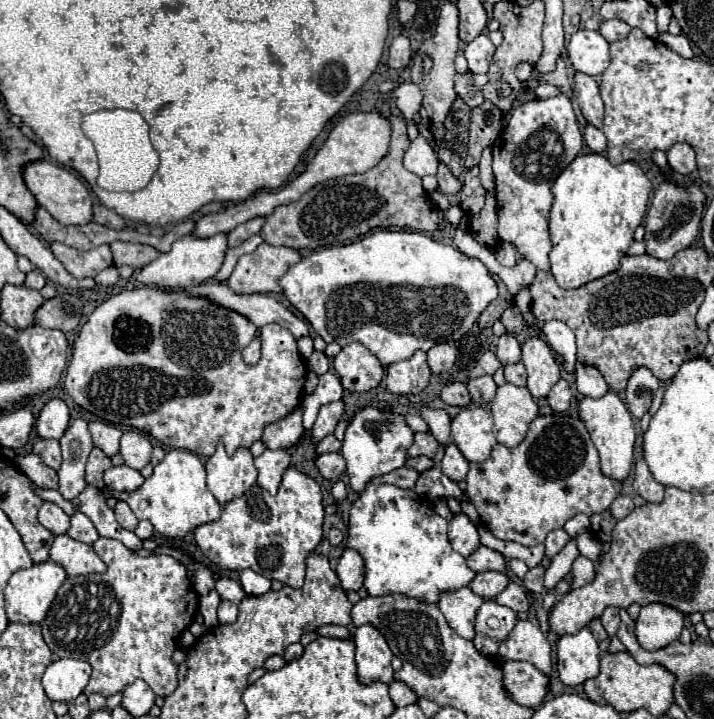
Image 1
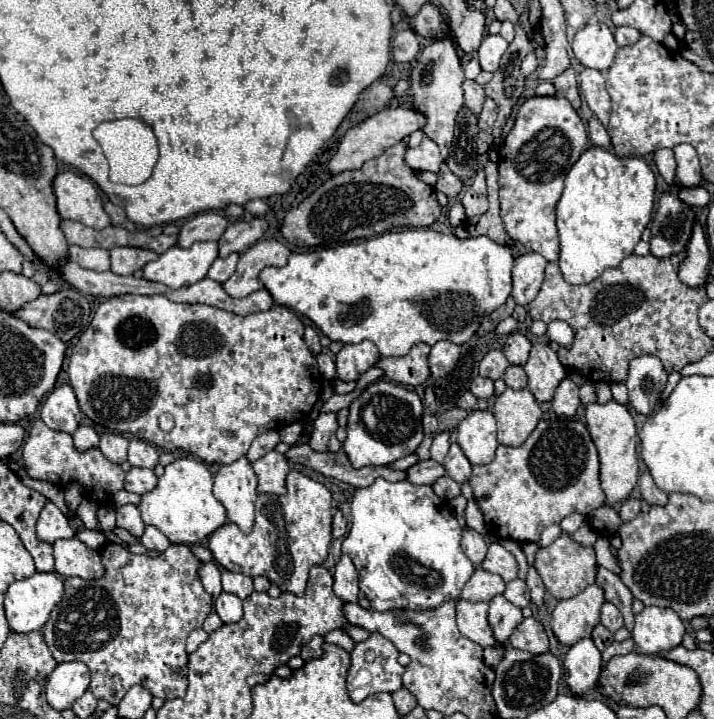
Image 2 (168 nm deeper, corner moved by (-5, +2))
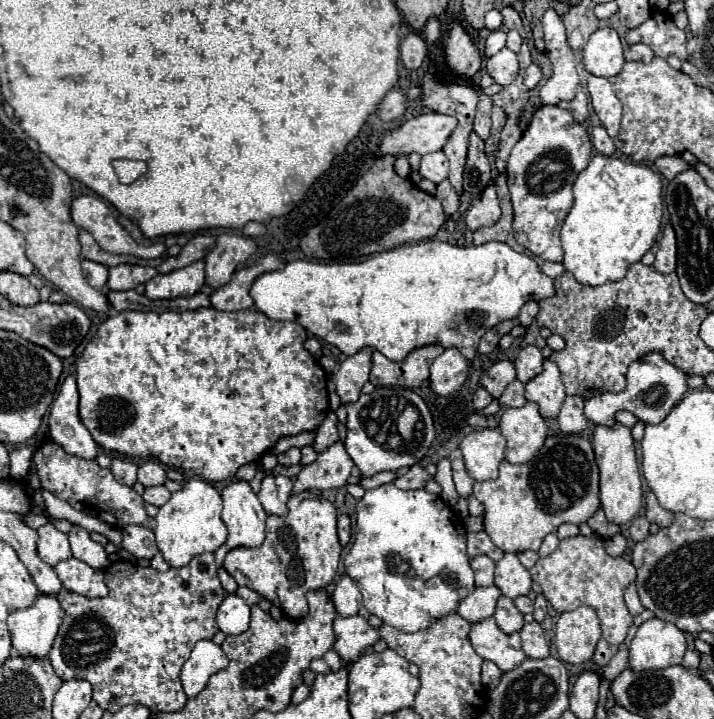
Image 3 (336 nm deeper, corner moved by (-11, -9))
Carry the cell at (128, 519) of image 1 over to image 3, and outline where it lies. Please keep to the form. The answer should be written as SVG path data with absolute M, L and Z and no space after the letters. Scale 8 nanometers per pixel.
M136 524L126 526L122 530L122 548L128 550L134 558L144 558L144 560L150 560L158 552L154 532Z

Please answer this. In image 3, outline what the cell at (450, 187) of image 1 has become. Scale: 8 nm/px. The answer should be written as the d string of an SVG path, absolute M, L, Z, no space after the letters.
M444 180L444 182L438 184L438 188L436 188L436 198L442 202L446 216L454 214L454 212L458 210L458 206L460 206L460 198L458 198L456 190L452 188L452 184L450 184L448 180Z

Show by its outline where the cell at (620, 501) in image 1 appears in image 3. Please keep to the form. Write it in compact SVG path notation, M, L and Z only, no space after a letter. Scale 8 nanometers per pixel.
M638 516L630 522L630 528L628 528L628 536L632 542L642 542L646 536L650 534L650 522L646 516Z

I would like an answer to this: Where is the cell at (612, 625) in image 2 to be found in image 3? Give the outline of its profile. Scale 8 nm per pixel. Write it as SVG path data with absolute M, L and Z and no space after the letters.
M592 534L592 536L572 536L572 538L564 538L560 540L558 548L546 556L546 558L540 558L536 564L534 564L534 578L532 578L536 584L540 584L542 588L542 594L546 596L546 600L552 604L554 610L558 612L570 612L570 610L576 610L578 606L590 606L596 610L598 618L600 618L600 624L602 624L602 638L608 640L610 644L622 644L626 634L628 634L628 628L632 626L632 616L624 604L624 590L628 584L632 584L636 580L636 568L624 560L622 556L610 556L606 550L604 550L604 540L598 536L598 534Z

